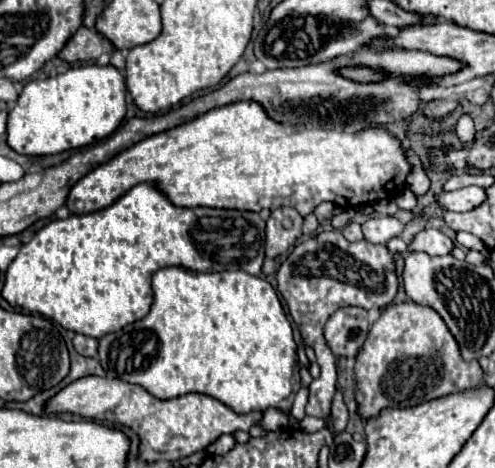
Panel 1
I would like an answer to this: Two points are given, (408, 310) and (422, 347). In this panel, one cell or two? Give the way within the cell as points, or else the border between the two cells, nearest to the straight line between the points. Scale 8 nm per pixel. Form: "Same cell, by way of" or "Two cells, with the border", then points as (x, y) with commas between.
Same cell, by way of (421, 323)

